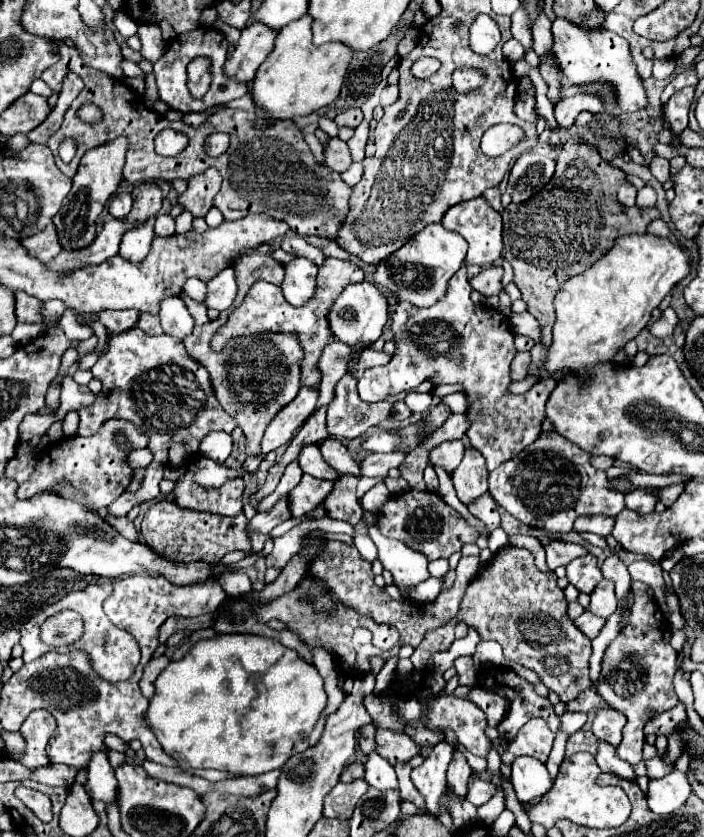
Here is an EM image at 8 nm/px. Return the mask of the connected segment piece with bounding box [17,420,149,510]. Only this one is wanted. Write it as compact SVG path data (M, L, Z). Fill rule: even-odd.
M107 420L99 428L97 434L85 438L85 436L73 436L63 438L57 442L49 442L45 448L37 452L37 466L27 482L21 482L17 486L17 498L31 498L39 492L55 492L59 494L59 484L69 482L75 490L85 492L85 502L91 510L107 508L111 502L115 502L131 484L133 470L125 466L125 458L139 448L147 448L149 438L145 432L137 430L131 422L125 420ZM117 434L123 434L129 442L129 448L123 450L119 446Z

